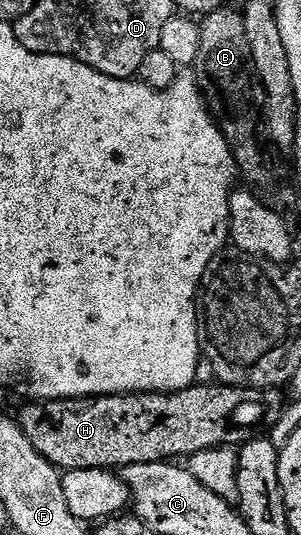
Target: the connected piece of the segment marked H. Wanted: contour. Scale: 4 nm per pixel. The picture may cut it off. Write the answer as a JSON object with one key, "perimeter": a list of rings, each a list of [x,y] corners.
{"perimeter":[[[195,383],[175,393],[120,393],[113,397],[65,397],[63,401],[34,399],[26,403],[30,405],[23,407],[22,414],[17,414],[16,420],[21,425],[24,435],[28,435],[32,447],[36,447],[36,451],[40,455],[44,455],[44,459],[51,461],[55,469],[59,471],[68,469],[108,469],[114,471],[119,467],[135,465],[136,463],[152,463],[153,461],[165,461],[167,459],[186,459],[192,453],[199,453],[205,449],[219,449],[221,445],[231,447],[247,445],[249,441],[257,441],[263,434],[271,430],[280,419],[284,410],[284,402],[282,403],[281,392],[278,389],[237,389],[231,385],[223,385],[221,383],[213,383],[214,385],[202,384]]]}

